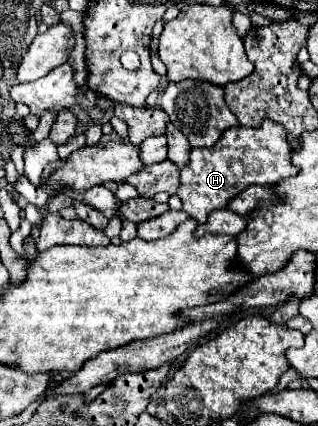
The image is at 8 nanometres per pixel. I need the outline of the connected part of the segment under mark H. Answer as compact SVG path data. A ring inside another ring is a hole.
M264 119L260 127L232 127L220 135L210 149L192 149L190 161L180 169L178 197L184 203L184 211L204 223L216 209L224 209L232 195L244 191L250 185L274 185L286 177L298 173L298 167L290 163L292 149L286 143L286 131L276 121Z

